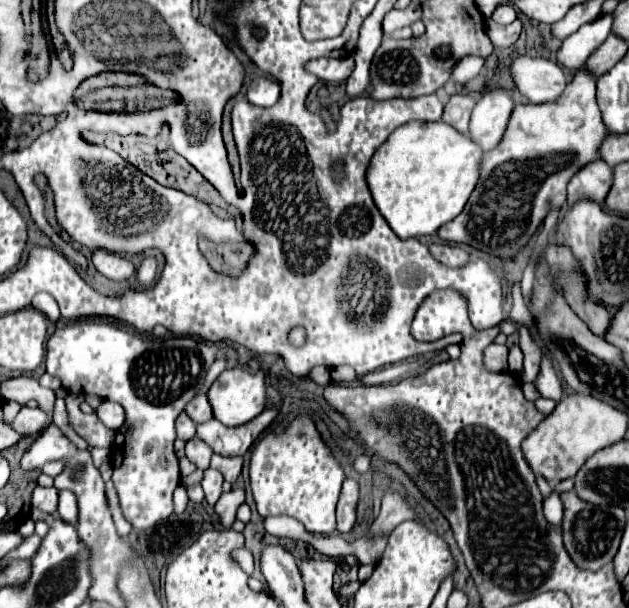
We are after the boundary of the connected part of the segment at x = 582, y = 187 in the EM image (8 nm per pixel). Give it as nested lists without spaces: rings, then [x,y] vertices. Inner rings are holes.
[[[606,162],[590,164],[590,168],[582,168],[574,180],[568,184],[568,204],[574,204],[574,200],[580,200],[582,196],[592,196],[592,200],[598,200],[604,204],[606,194],[612,186],[612,166]]]

